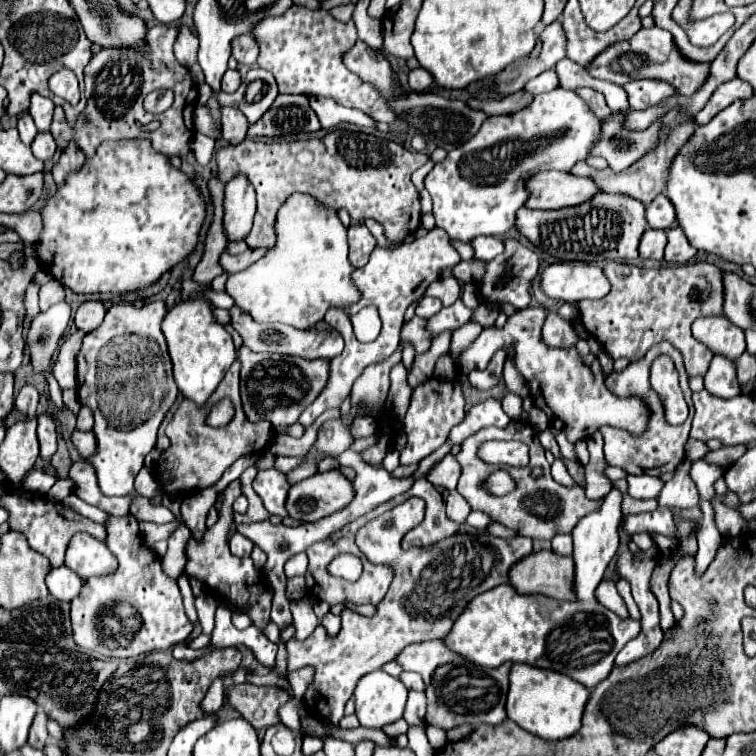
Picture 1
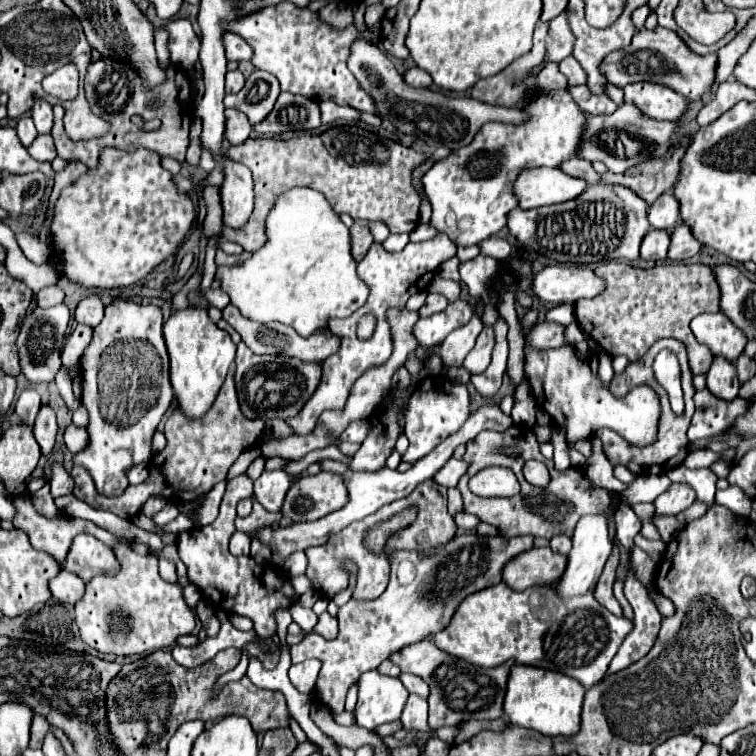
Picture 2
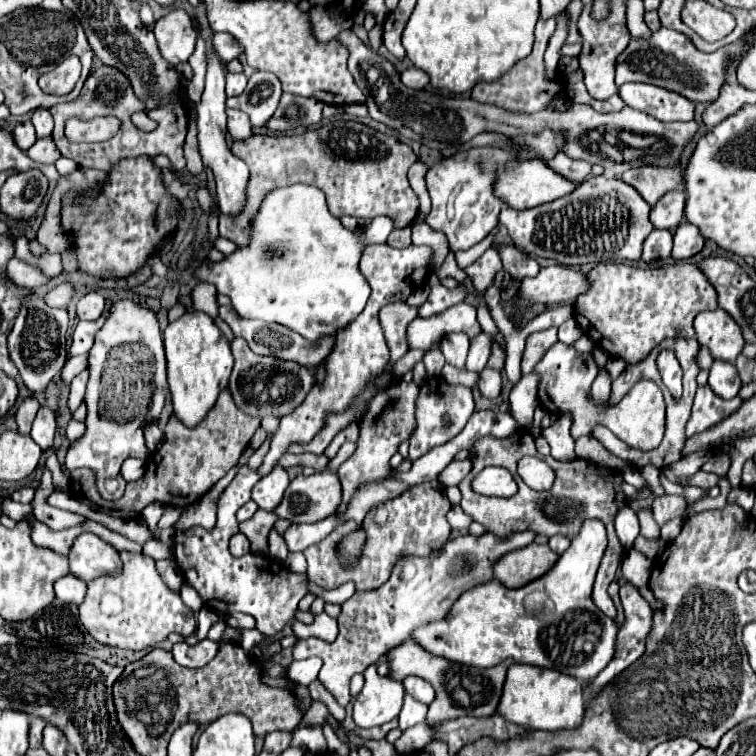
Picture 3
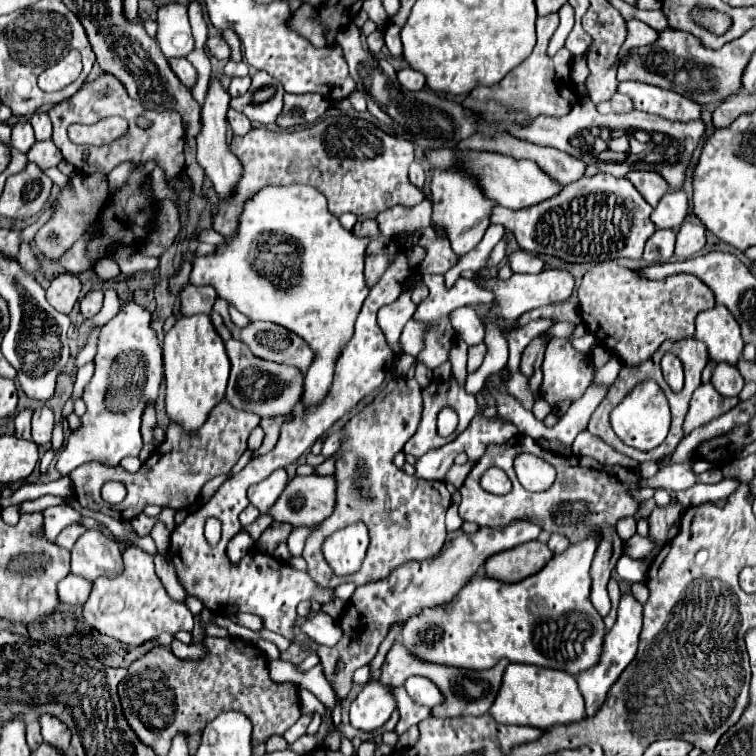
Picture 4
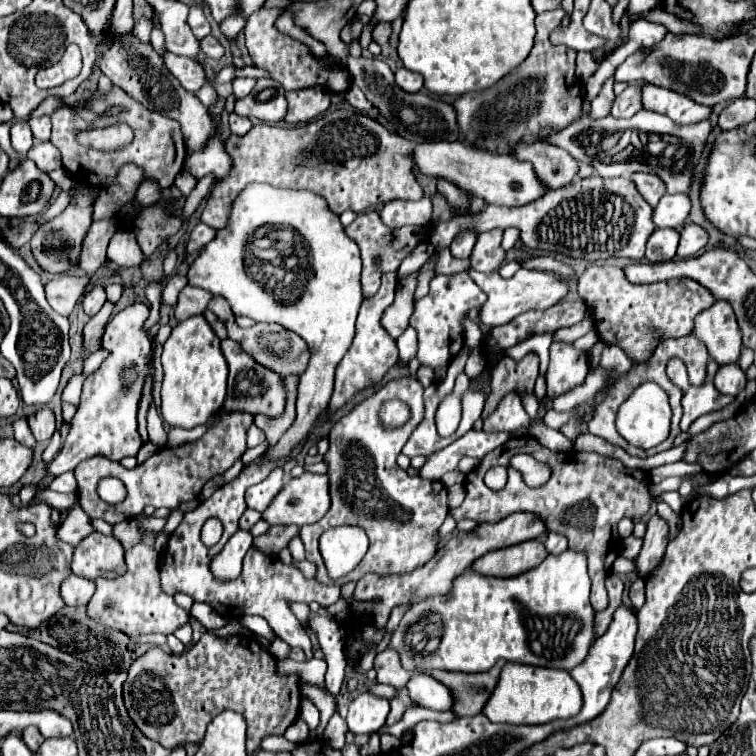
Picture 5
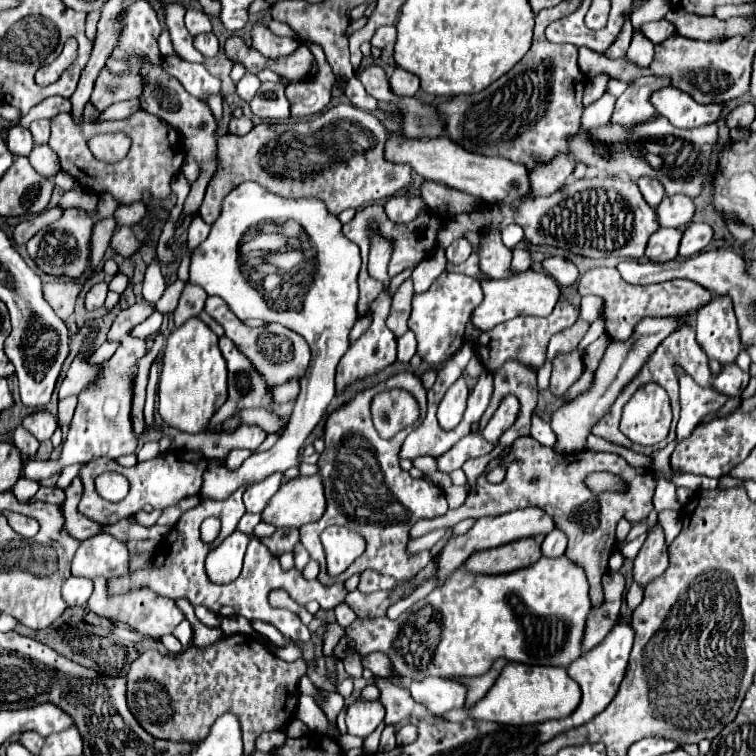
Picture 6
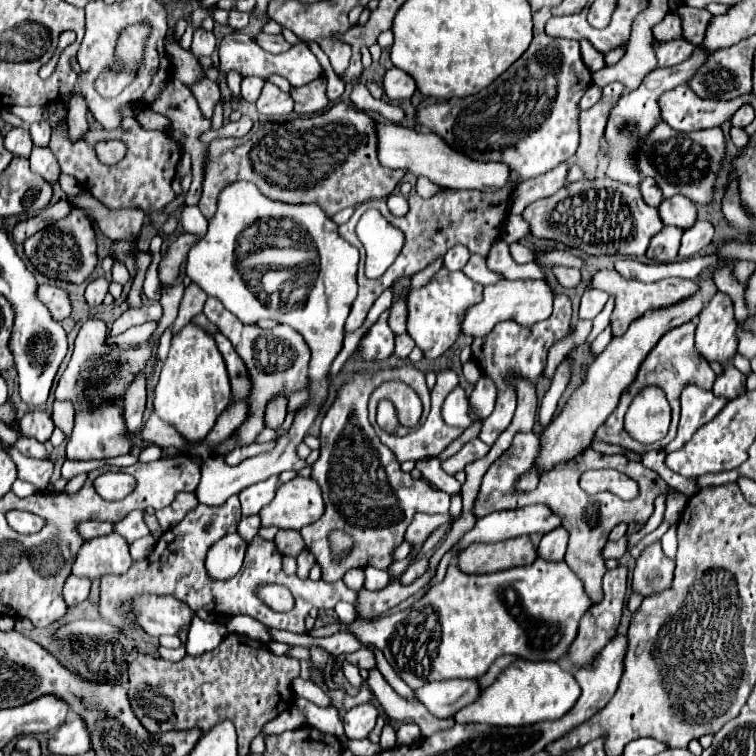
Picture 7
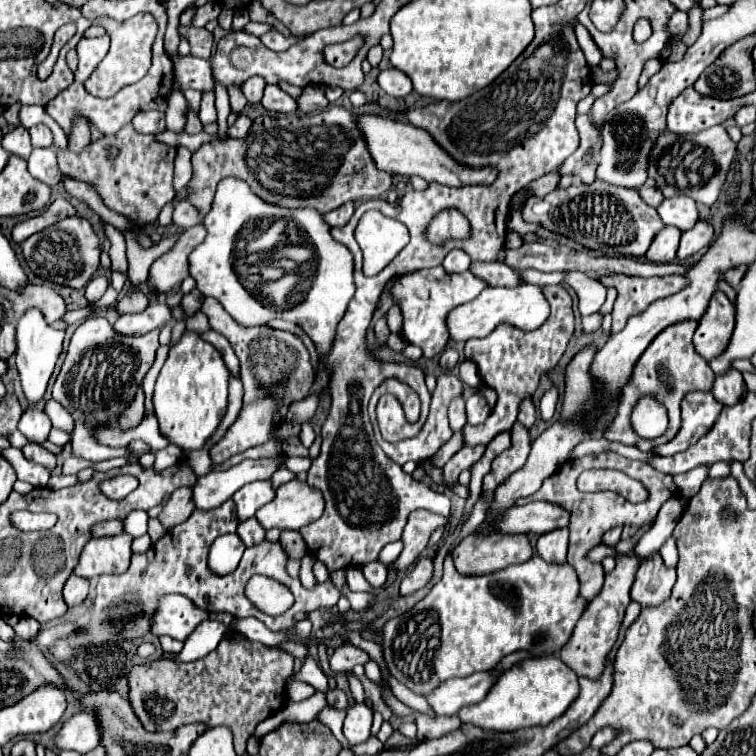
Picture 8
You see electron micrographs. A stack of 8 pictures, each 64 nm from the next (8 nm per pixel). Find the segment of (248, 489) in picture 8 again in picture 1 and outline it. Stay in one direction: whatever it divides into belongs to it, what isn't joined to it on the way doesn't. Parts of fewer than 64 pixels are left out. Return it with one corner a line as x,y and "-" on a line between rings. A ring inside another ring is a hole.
276,468
260,470
256,474
256,480
254,480
254,490
262,498
264,508
270,514
278,514
282,518
288,516
286,496
288,496
290,484
288,484
286,476
280,470
276,470

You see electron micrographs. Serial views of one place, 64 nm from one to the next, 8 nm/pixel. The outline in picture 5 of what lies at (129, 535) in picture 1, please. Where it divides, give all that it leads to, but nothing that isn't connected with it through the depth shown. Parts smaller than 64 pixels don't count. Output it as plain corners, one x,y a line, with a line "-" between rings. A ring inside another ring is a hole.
136,544
134,548
126,550
126,564
128,570
124,576
114,580
108,578
96,580
96,592
88,602
88,616
92,620
96,620
100,626
112,632
122,632
126,636
142,636
152,632
172,634
176,628
188,624
190,612
180,608
174,602
174,598
162,592
160,588
156,574
158,554
150,544

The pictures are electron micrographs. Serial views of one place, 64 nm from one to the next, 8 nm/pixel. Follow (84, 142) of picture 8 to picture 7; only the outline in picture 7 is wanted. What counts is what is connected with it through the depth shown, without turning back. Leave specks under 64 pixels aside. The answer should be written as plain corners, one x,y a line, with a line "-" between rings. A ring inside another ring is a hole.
74,94
70,98
70,104
68,104
68,114
66,114
66,120
68,120
68,134
72,140
78,140
86,134
88,130
88,122
86,122
86,100
84,96
80,94

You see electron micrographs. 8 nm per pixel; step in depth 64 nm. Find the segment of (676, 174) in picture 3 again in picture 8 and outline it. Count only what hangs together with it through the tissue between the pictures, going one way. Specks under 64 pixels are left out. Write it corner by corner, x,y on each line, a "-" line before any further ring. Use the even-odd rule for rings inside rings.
648,178
648,180
640,186
640,196
642,196
642,200
644,200
646,204
650,204
650,206
654,206
654,208
664,200
662,192
658,190
658,186
656,186
656,182
654,182
652,178

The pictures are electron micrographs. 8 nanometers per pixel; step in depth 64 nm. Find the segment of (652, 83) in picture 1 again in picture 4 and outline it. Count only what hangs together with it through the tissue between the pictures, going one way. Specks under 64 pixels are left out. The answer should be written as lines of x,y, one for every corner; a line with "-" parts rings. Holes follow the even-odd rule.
620,82
618,92
626,94
636,110
658,114
666,120
678,120
678,122
690,122
700,118
700,106
694,104
694,100
684,98
678,92
662,90
658,86
642,84
642,82

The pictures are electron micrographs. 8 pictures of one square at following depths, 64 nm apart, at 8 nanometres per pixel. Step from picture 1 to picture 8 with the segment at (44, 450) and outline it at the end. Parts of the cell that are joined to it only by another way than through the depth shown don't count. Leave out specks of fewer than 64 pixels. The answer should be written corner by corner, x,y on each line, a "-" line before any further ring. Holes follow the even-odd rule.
28,408
20,422
18,422
18,430
30,440
30,442
44,442
52,430
52,422
46,416
46,412
38,410
38,408

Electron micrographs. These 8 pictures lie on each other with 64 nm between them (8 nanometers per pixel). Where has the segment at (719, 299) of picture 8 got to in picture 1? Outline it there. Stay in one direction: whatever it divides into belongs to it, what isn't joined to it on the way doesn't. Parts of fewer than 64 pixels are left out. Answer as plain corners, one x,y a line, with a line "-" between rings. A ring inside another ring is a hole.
726,316
694,320
692,334
698,342
706,344
714,354
730,358
732,362
746,350
744,330
734,326

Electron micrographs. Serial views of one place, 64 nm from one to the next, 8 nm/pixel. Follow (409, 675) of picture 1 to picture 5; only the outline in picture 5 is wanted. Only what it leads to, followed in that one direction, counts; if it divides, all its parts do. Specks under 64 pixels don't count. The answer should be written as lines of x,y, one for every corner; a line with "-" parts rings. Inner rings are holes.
416,674
406,684
408,696
414,704
420,704
424,708
432,710
450,710
454,704
454,698
446,686
442,686
438,680
426,674

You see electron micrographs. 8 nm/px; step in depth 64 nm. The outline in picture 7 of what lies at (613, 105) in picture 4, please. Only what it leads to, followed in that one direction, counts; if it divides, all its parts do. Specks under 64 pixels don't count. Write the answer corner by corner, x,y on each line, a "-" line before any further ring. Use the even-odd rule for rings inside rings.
694,54
694,58
674,66
674,68
656,68
652,72
646,74
646,78
642,80
642,84
632,90
632,92
626,92
620,96
620,100
616,102
616,106
612,108
610,112
610,118
608,118
608,126
606,126
606,140
608,140
608,156
610,156
610,166
606,170
606,174
618,182
626,182
626,184
634,184
638,186
642,176
636,172
636,166
634,166
634,152
640,144
640,140
662,120
660,118
660,106
658,106
658,96
666,90
672,90
680,84
686,84
692,74
696,72
696,68
702,64
704,58
700,58
698,54

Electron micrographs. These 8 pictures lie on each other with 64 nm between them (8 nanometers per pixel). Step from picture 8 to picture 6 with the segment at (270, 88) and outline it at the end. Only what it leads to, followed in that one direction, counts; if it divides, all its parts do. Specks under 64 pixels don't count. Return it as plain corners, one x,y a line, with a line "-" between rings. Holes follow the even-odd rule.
262,82
258,94
250,100
254,116
268,120
286,120
290,118
290,102
284,94
284,84
280,82

